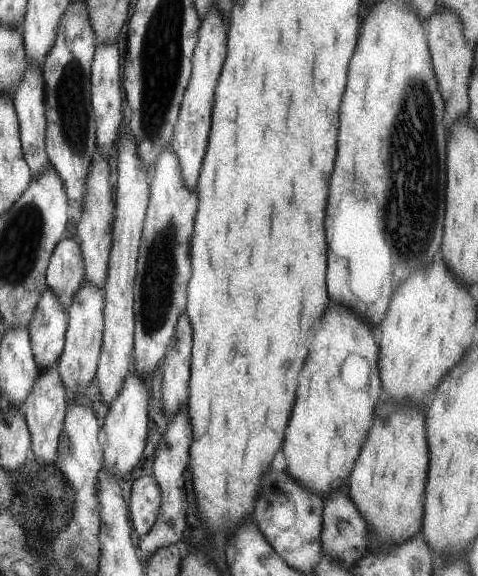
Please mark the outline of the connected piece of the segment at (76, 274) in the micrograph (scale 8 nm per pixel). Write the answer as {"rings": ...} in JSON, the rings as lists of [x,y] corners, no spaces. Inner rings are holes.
{"rings":[[[72,235],[56,245],[45,278],[47,288],[52,289],[67,312],[85,279],[81,247],[72,239]]]}

